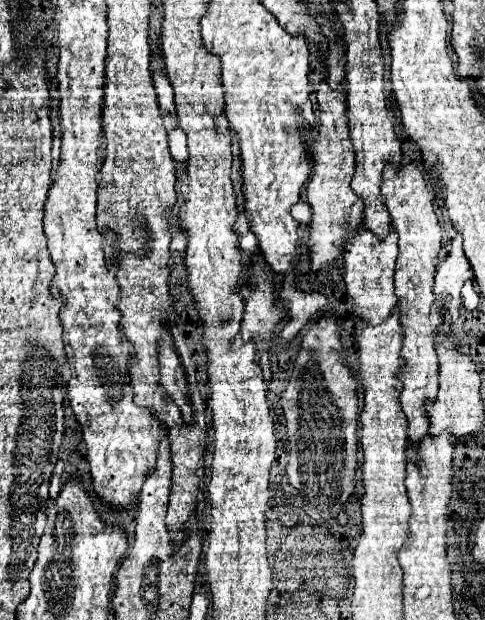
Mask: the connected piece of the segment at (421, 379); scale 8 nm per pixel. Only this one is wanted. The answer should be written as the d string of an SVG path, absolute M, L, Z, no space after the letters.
M414 164L400 166L400 170L384 168L382 174L382 200L390 212L392 226L398 232L398 260L396 260L396 296L402 318L402 352L404 366L398 370L402 378L400 404L408 420L406 436L414 448L428 434L428 412L426 402L436 402L438 392L438 354L434 342L434 328L430 324L430 308L434 304L434 276L436 276L436 258L442 242L442 228L434 214L434 196L436 188L428 186L424 172Z

